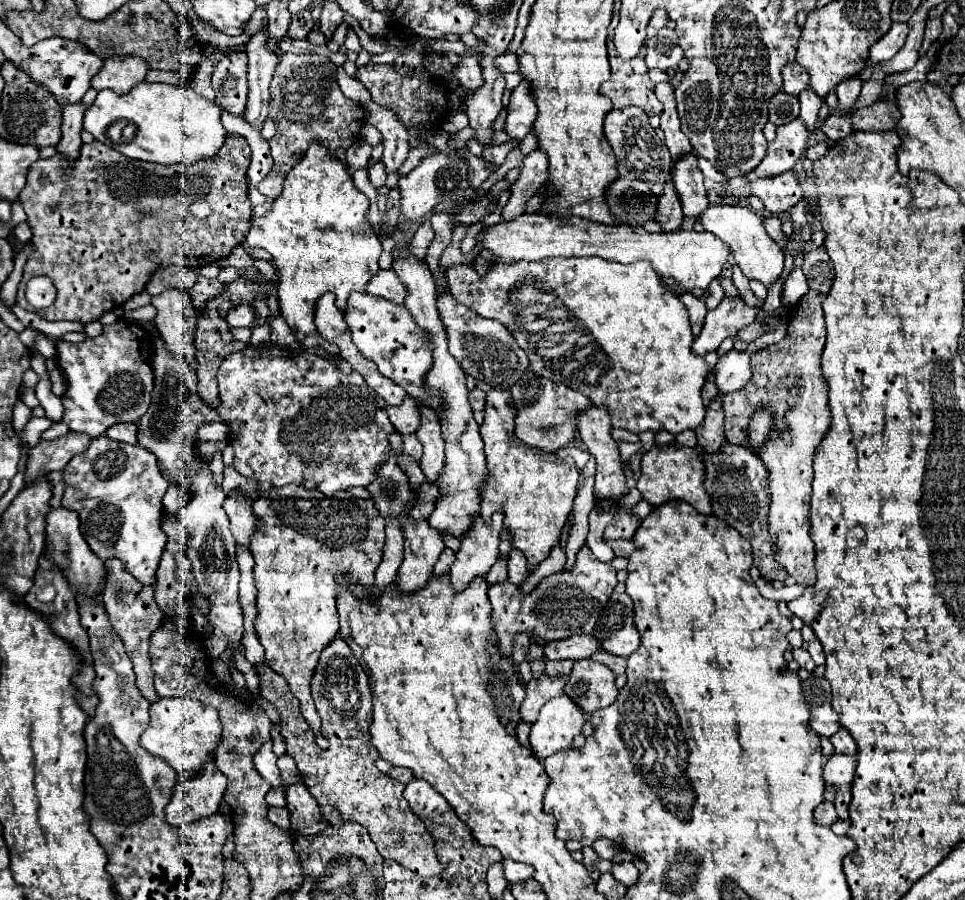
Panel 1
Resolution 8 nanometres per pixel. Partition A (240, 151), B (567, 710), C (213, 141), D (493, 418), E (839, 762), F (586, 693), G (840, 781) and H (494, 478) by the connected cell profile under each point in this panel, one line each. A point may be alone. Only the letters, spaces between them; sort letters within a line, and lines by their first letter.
A
B
C
D H
E G
F

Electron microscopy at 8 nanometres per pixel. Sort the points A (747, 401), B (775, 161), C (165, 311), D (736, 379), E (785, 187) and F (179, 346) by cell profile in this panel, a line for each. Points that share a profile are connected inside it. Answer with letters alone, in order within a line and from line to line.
A
B
C F
D
E

